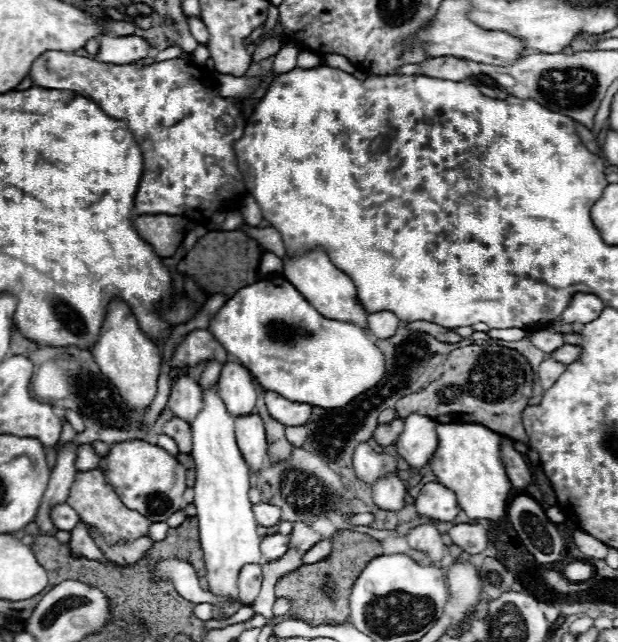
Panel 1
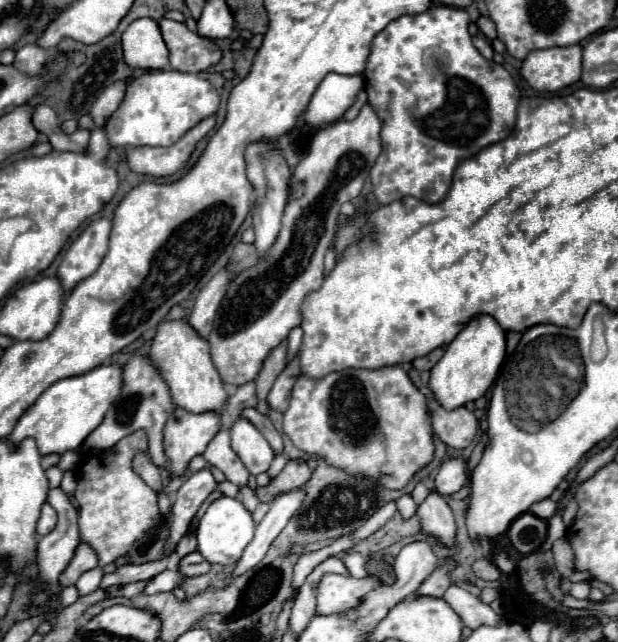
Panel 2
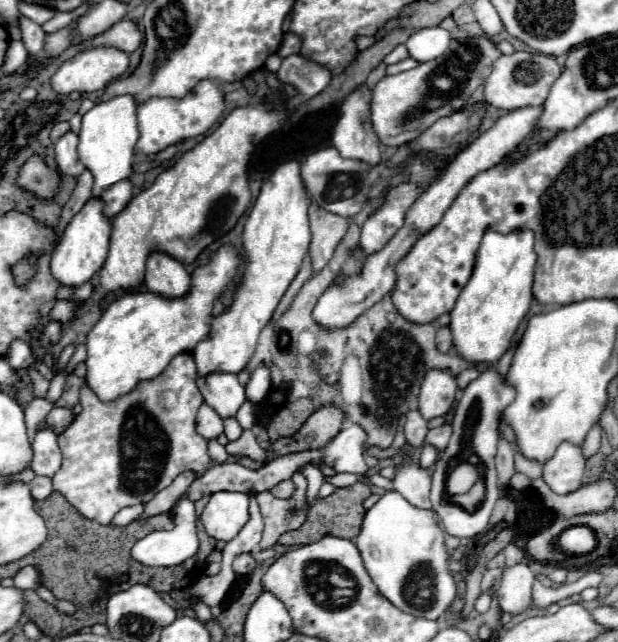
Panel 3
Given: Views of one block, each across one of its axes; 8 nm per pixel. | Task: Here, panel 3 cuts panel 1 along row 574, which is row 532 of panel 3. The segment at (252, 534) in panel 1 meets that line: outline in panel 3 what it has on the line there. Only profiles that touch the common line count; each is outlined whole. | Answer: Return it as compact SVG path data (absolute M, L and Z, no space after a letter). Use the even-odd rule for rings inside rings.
M214 492L200 520L206 534L230 542L248 522L248 496L244 492Z

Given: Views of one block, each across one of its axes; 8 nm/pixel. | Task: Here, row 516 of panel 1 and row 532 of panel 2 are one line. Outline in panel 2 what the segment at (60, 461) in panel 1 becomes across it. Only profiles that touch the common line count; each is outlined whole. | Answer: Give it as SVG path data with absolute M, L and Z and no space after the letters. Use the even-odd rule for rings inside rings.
M44 502L44 506L42 506L42 514L40 514L38 524L36 524L36 532L38 532L38 536L46 536L48 532L52 532L54 526L56 526L56 522L58 522L58 518L56 518L54 508L52 508L48 502Z

